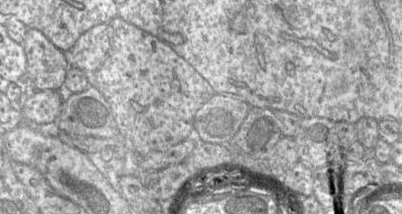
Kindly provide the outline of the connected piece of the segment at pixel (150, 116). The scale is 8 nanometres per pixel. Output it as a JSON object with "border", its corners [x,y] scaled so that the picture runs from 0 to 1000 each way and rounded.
{"border":[[[284,84],[206,154],[184,215],[162,243],[162,266],[172,304],[204,327],[224,402],[241,411],[261,453],[289,565],[294,626],[308,650],[311,678],[323,687],[346,734],[363,729],[383,706],[410,706],[483,636],[483,542],[488,523],[535,444],[520,388],[463,280],[445,262],[420,206],[301,84]]]}

